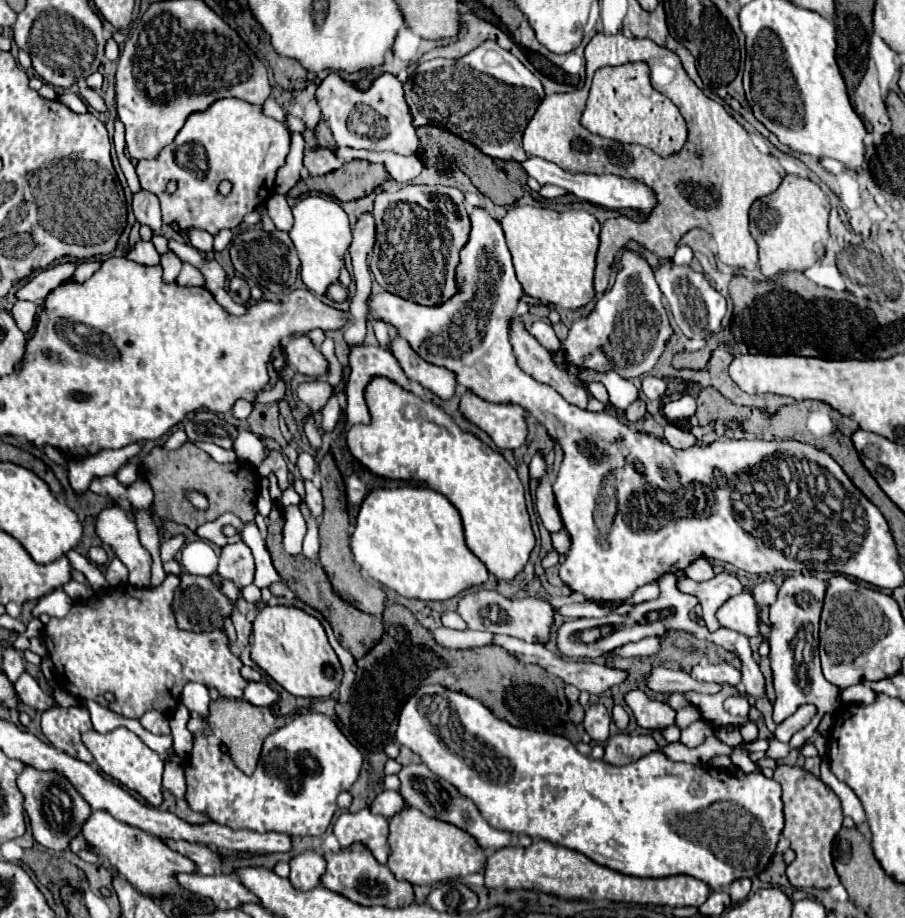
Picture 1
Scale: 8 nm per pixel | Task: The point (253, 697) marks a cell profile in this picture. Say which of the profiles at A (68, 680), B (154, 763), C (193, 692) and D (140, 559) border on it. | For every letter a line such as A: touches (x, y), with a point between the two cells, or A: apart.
A: touches (243, 690)
B: apart
C: apart
D: apart

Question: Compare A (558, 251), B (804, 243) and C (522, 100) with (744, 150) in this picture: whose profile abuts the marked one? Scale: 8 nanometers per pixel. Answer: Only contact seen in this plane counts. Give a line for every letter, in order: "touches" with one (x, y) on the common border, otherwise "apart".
A: touches (596, 258)
B: touches (749, 220)
C: touches (527, 125)

